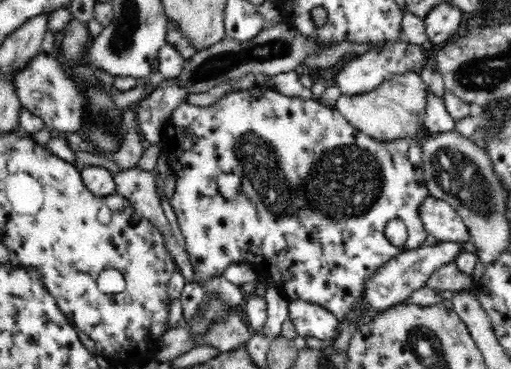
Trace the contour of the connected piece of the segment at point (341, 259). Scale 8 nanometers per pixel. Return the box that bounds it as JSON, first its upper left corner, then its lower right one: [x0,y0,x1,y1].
[165,87,430,322]

